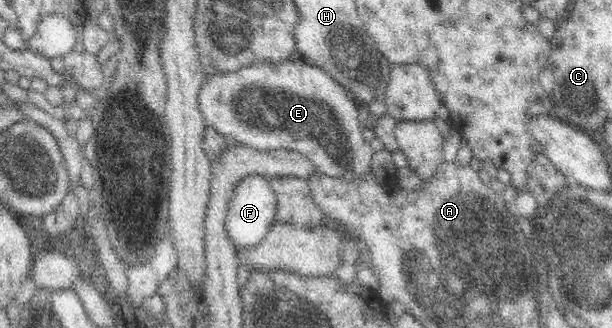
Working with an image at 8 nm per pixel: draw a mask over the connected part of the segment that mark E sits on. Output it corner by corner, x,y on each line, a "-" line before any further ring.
297,57
290,58
286,62
256,62
256,64
247,64
239,70
232,73
213,75
206,77
202,82
197,98
199,109
201,110
204,122
206,125
214,127
225,138
234,138
241,145
246,145
261,151
286,149
292,152
297,152
308,159
308,162
315,168
316,171
322,174
332,175
332,177
354,178
357,180
359,176
371,170
371,162
373,151
370,148
369,142
362,135
364,126
360,123
360,104
356,98
348,90
344,89
326,70
321,66
306,62
300,62

